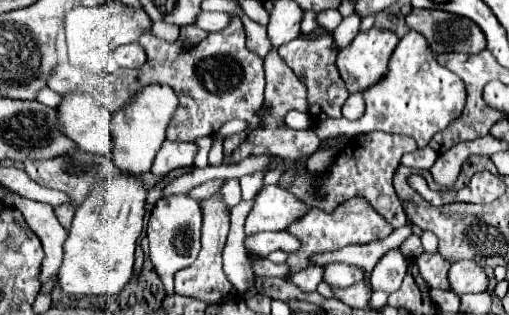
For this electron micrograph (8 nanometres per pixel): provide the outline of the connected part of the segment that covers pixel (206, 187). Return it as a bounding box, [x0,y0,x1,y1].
[186,178,224,202]

